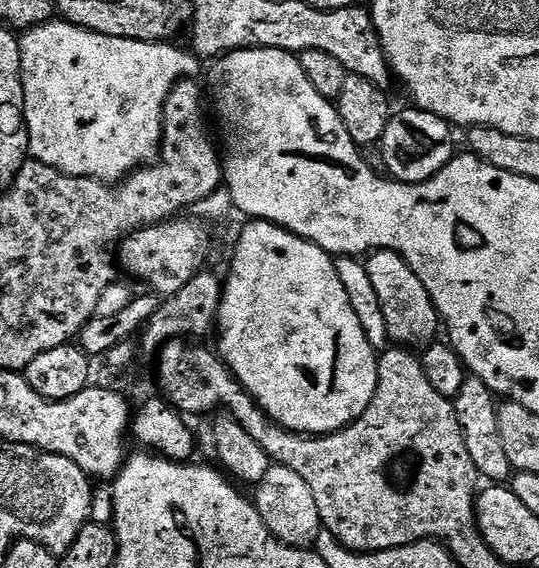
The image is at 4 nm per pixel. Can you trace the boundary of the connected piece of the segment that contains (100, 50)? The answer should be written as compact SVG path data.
M50 21L40 27L30 27L20 36L21 56L25 73L25 120L29 125L29 154L36 162L46 163L48 167L59 169L68 175L82 175L88 179L103 179L106 181L121 181L134 171L154 162L163 147L163 132L165 129L165 102L173 91L173 86L186 77L196 76L196 54L184 51L181 47L172 47L169 41L143 41L128 39L125 36L113 37L103 33L88 31L76 27L74 23Z

